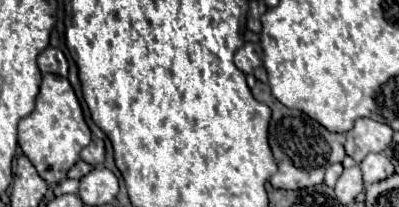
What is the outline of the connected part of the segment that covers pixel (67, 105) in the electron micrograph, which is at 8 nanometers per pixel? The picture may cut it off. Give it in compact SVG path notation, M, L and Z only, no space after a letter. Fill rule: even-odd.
M45 75L33 113L19 121L19 145L23 153L31 159L39 177L45 183L57 185L67 179L69 169L79 161L83 147L87 147L89 143L91 131L85 123L83 109L71 83L65 77Z

